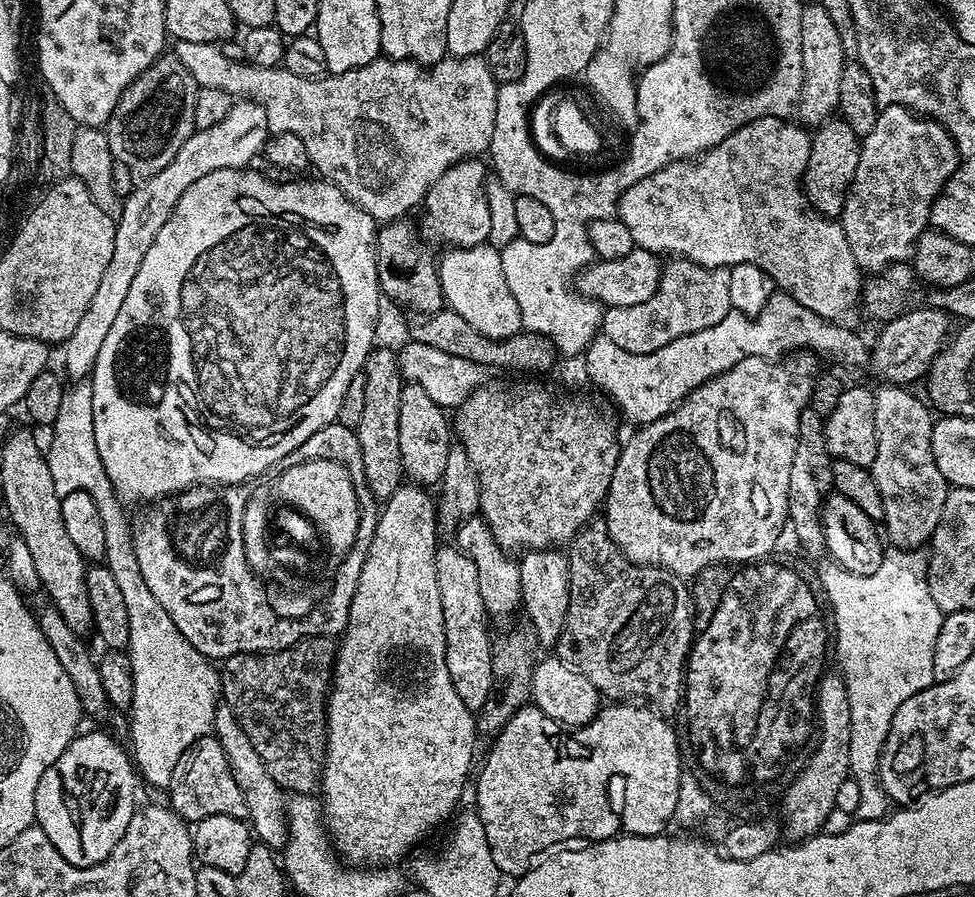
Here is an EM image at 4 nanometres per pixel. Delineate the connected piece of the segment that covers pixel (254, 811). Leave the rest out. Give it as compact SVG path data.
M217 703L212 732L226 754L226 762L230 762L230 770L234 774L234 782L238 782L238 790L242 790L242 798L246 798L247 819L255 839L267 848L283 849L288 841L285 791L274 782L274 778L270 778L262 758L258 758L258 750L254 750L250 738L246 738L246 730L242 730L228 704Z

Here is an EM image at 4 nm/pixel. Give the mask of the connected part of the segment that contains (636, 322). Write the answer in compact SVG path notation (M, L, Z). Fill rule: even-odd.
M672 258L661 267L658 290L638 306L604 308L602 334L630 354L660 352L674 338L706 330L733 311L730 302L730 274L727 268L707 268L687 258Z

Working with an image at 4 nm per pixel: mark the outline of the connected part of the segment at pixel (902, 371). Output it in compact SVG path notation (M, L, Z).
M909 307L900 315L887 321L870 348L870 372L888 386L912 386L915 380L923 381L927 377L934 358L950 339L948 323L950 317L941 308Z

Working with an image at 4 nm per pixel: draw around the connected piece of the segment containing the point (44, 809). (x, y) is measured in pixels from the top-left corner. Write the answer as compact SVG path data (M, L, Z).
M81 731L38 782L38 790L34 794L36 824L44 831L46 838L54 842L58 854L62 854L66 862L79 868L94 866L107 858L118 842L122 842L122 834L126 834L126 826L130 826L130 818L138 807L136 780L138 772L125 745L123 748L114 737L104 732Z

